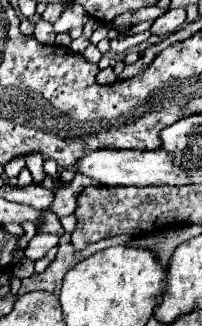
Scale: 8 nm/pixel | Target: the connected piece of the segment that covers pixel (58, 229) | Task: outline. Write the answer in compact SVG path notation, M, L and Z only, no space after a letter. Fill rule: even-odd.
M45 210L45 224L37 226L37 230L49 232L49 234L57 234L57 236L63 234L63 226L59 224L59 218L53 216L53 212L49 212L49 210Z

